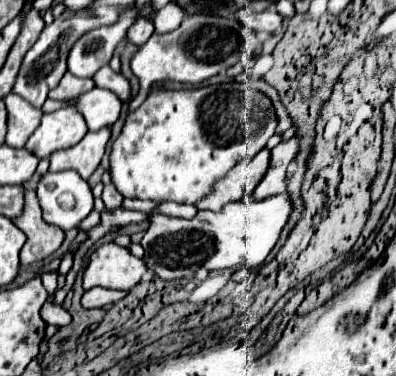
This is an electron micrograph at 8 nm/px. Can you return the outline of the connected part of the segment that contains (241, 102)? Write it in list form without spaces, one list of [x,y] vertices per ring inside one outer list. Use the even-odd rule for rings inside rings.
[[[208,85],[182,91],[152,91],[136,111],[128,113],[122,133],[112,145],[112,183],[124,197],[132,199],[150,199],[156,203],[198,203],[212,193],[216,181],[224,179],[236,163],[242,159],[250,161],[258,151],[262,151],[268,139],[276,133],[276,127],[278,119],[270,97],[256,89],[230,91],[230,85]]]

